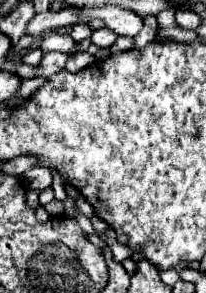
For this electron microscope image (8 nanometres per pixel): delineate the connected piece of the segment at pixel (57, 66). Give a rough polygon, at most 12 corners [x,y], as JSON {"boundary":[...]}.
{"boundary":[[45,53],[35,77],[49,77],[65,67],[71,53]]}

